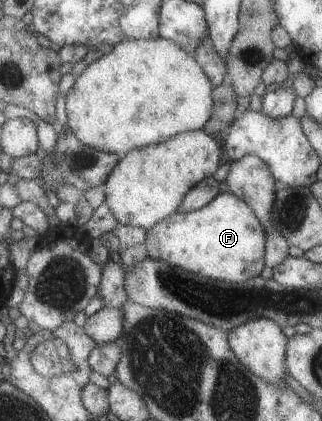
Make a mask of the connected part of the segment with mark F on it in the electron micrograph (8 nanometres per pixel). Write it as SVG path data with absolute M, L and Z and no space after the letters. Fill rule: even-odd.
M222 192L200 209L172 213L147 230L145 238L148 257L218 281L248 281L265 266L266 232L250 205L231 192Z

